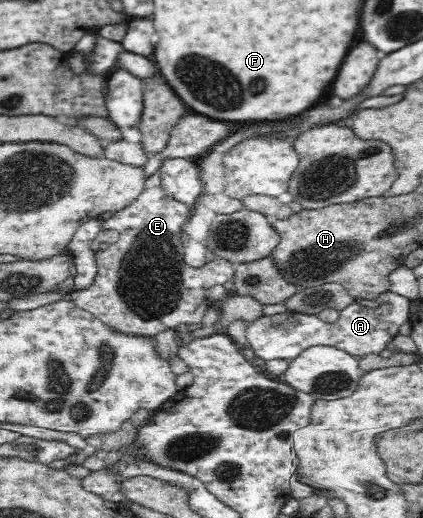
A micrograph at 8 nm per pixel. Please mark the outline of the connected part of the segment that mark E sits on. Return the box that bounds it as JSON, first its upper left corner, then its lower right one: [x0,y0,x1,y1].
[69,173,235,336]

